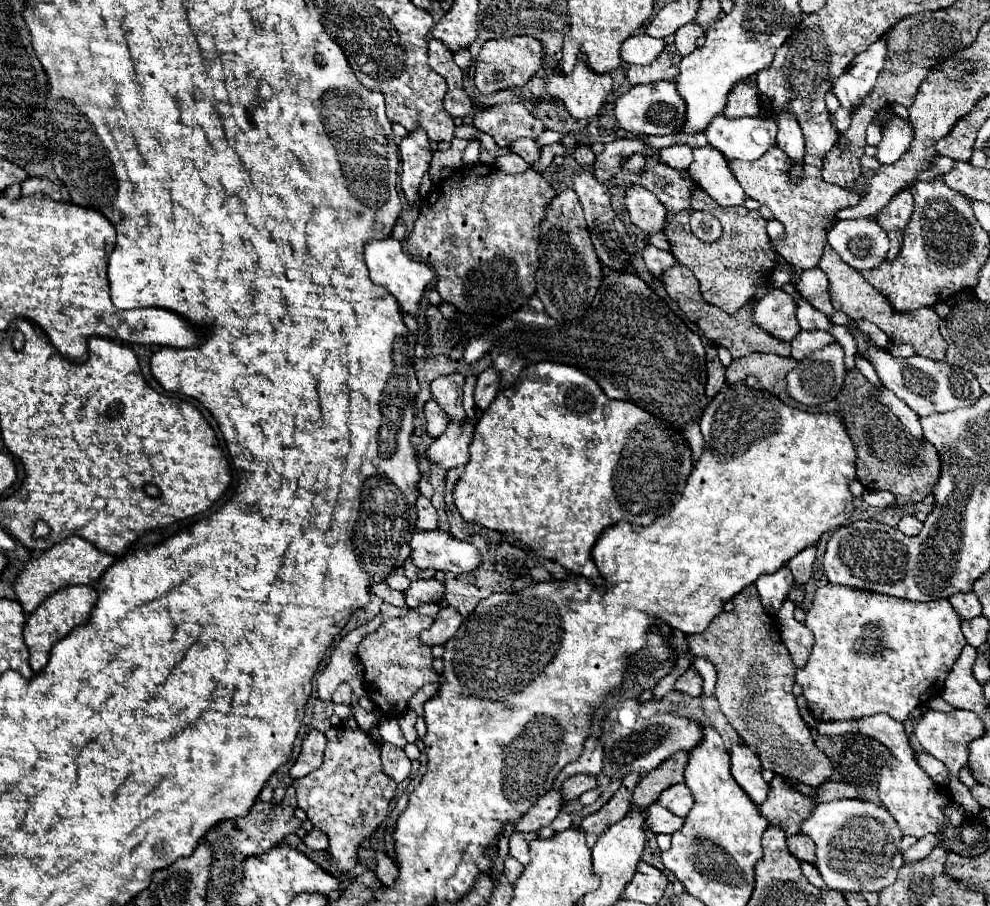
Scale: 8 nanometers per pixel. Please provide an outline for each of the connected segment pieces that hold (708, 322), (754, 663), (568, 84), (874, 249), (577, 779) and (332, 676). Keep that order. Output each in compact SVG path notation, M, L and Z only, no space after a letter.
M676 263L676 265L670 267L670 269L666 269L664 275L662 275L662 279L664 279L664 287L666 287L668 295L670 295L674 301L678 301L680 309L684 311L684 315L686 315L690 321L694 321L694 323L704 331L704 335L706 335L712 343L716 343L716 345L720 345L720 347L726 347L726 349L732 353L734 359L746 357L746 355L756 353L756 351L760 351L760 353L776 353L776 355L782 355L782 357L784 357L784 355L786 355L786 357L790 355L790 343L778 341L776 337L764 333L762 327L756 327L756 323L752 323L752 301L748 301L748 303L746 303L740 311L736 311L734 315L728 315L726 311L722 311L722 309L718 309L718 307L712 307L712 305L706 303L704 297L700 295L698 279L694 277L694 273L692 273L688 267L680 265L680 263Z
M756 585L742 589L734 599L730 613L716 615L706 631L688 635L692 657L708 659L718 671L716 699L728 723L736 729L742 743L756 751L764 769L772 769L792 781L820 787L832 775L830 759L816 749L812 733L798 713L792 695L796 665L782 643L776 621L764 611Z
M580 55L574 71L570 75L564 75L558 65L550 67L546 71L546 93L552 99L558 99L566 105L572 117L586 119L598 113L604 97L612 89L612 77L596 75L594 71L588 71L588 63L584 63L584 55Z
M874 219L836 221L828 243L854 269L874 269L888 253L888 235Z
M574 775L574 777L568 777L562 783L560 791L564 791L564 801L572 801L572 799L578 799L584 791L590 791L590 789L596 789L596 779L594 777Z
M374 617L370 619L366 625L362 627L356 627L354 631L350 631L334 649L332 657L330 657L330 663L326 665L326 669L318 675L318 681L316 681L316 687L318 687L318 699L320 701L332 701L332 693L336 691L336 687L340 683L348 683L356 695L364 697L366 691L364 691L364 683L362 683L362 677L360 673L354 669L354 659L356 659L356 649L360 645L360 641L376 631L380 627L380 617Z

